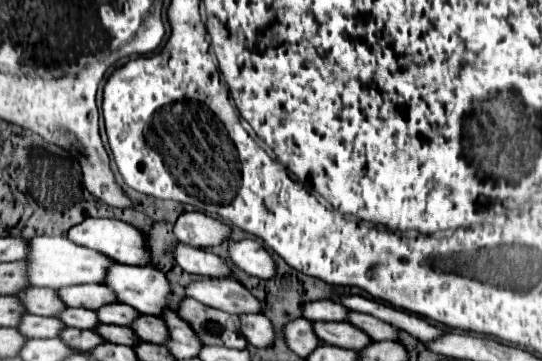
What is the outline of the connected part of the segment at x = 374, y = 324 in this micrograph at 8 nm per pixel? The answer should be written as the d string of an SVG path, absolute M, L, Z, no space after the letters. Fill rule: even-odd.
M350 312L348 322L352 326L360 328L364 334L368 334L370 340L394 340L396 338L396 328L392 328L390 324L374 318L374 316L368 316L368 314Z

